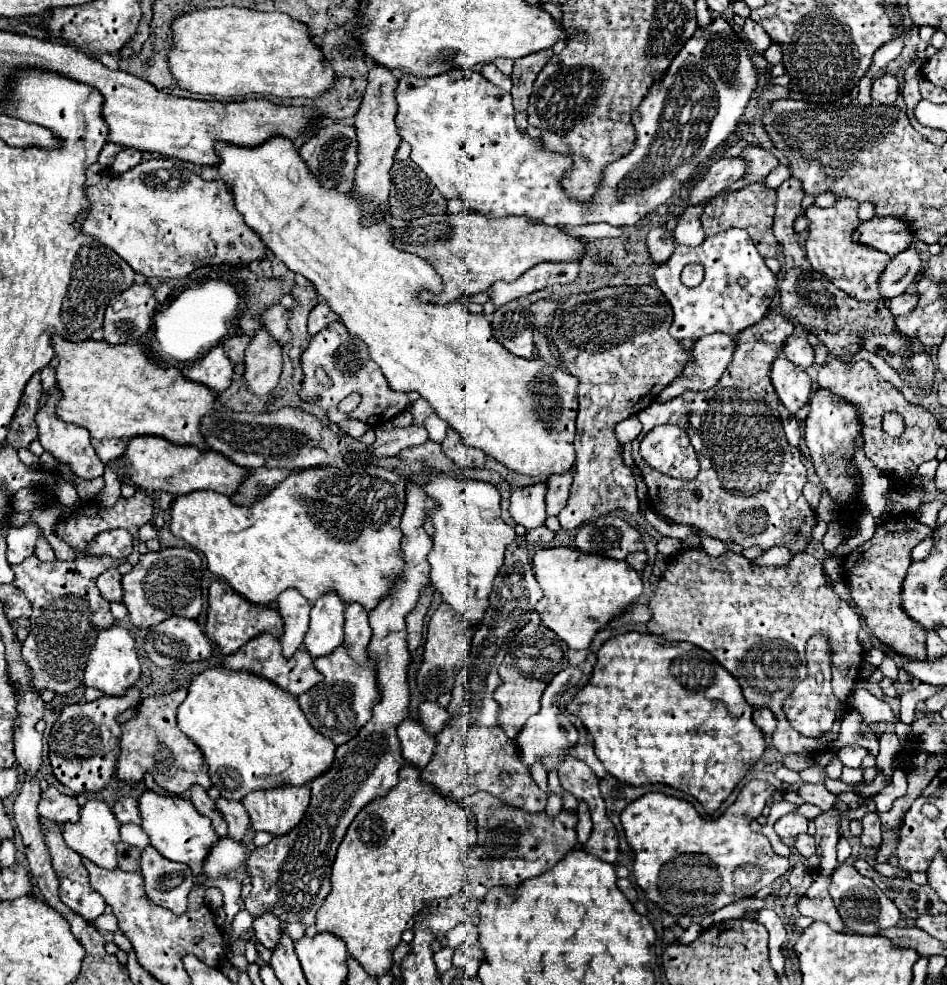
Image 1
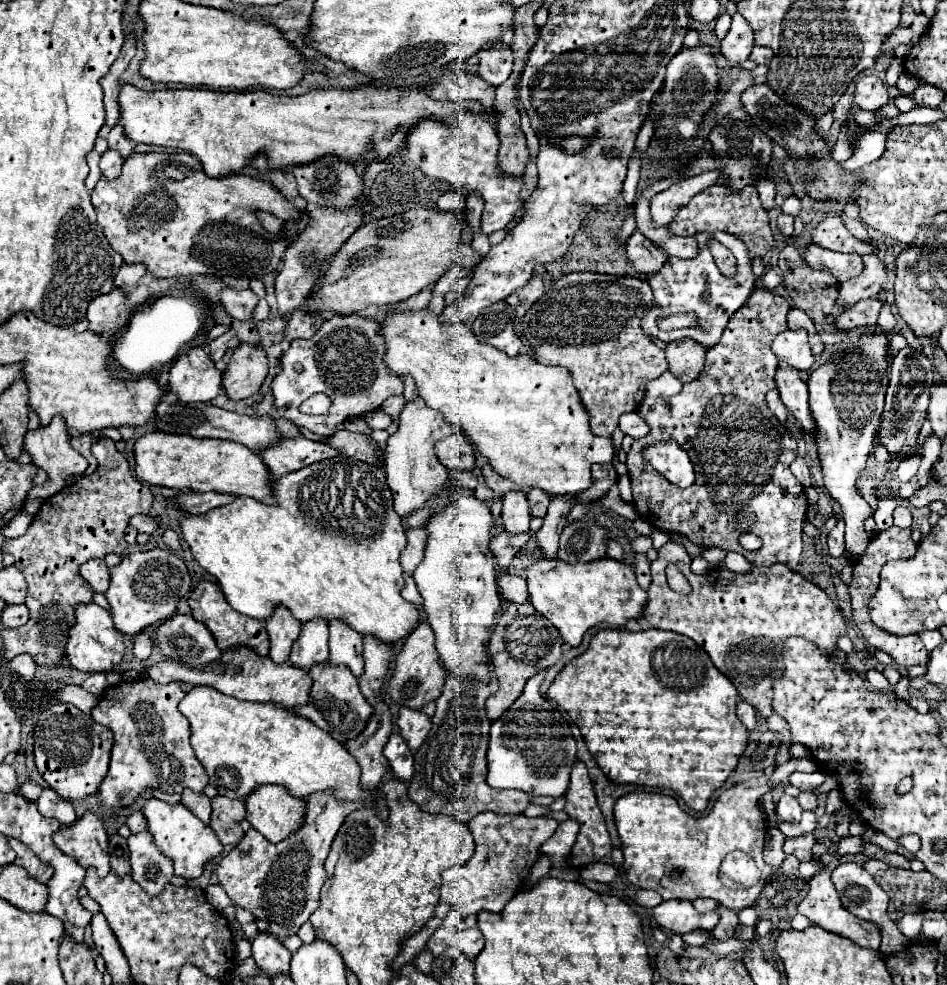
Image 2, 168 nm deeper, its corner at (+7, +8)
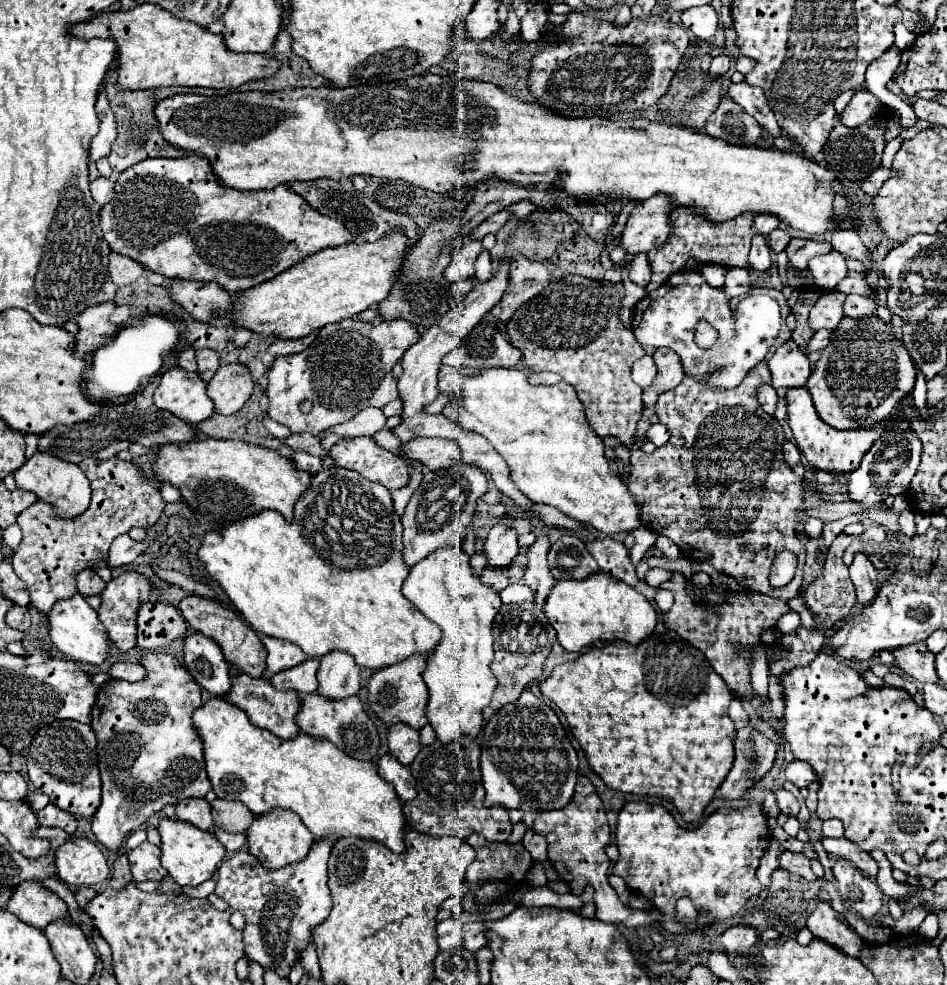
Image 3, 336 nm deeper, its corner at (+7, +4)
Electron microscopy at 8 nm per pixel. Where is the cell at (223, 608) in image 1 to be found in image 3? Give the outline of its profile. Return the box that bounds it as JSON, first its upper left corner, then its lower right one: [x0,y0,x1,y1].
[178,594,266,678]

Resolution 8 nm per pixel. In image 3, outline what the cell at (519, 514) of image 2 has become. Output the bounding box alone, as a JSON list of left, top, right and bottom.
[484,520,518,570]

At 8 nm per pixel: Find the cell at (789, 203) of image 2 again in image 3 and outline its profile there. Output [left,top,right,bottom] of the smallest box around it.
[754,214,780,236]

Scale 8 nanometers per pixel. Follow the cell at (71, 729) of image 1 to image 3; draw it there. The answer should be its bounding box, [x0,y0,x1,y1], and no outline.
[28,720,100,818]

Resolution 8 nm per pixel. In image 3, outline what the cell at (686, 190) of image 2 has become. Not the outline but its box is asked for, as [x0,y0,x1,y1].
[620,194,670,256]

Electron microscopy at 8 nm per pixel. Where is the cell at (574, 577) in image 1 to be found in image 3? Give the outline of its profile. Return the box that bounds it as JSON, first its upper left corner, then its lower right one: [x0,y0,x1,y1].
[544,572,658,652]

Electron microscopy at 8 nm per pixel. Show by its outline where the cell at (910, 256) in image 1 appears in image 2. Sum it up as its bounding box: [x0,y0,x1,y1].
[840,256,888,304]

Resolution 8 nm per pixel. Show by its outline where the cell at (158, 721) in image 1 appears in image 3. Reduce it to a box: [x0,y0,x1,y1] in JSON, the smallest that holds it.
[90,652,210,852]

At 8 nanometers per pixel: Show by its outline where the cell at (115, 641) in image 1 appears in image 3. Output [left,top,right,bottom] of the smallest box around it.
[48,594,108,664]

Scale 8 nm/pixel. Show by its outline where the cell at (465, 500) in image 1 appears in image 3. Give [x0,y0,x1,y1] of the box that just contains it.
[402,546,502,744]

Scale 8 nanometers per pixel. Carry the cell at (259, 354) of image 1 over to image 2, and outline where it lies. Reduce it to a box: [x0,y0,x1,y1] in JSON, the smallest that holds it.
[222,342,268,400]

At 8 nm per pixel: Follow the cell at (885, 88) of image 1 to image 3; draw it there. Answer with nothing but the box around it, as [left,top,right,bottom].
[840,90,884,128]

